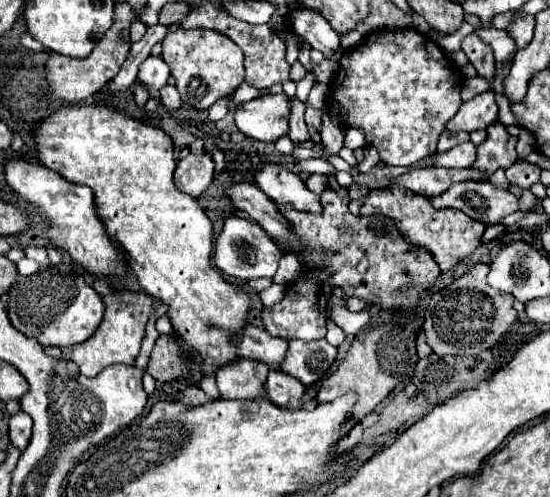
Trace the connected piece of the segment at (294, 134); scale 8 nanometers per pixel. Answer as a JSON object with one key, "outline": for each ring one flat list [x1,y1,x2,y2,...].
{"outline":[[292,97,292,115,290,115,290,131,288,137,298,145,298,141,306,141,308,137,308,127,304,123,304,103,298,97]]}

